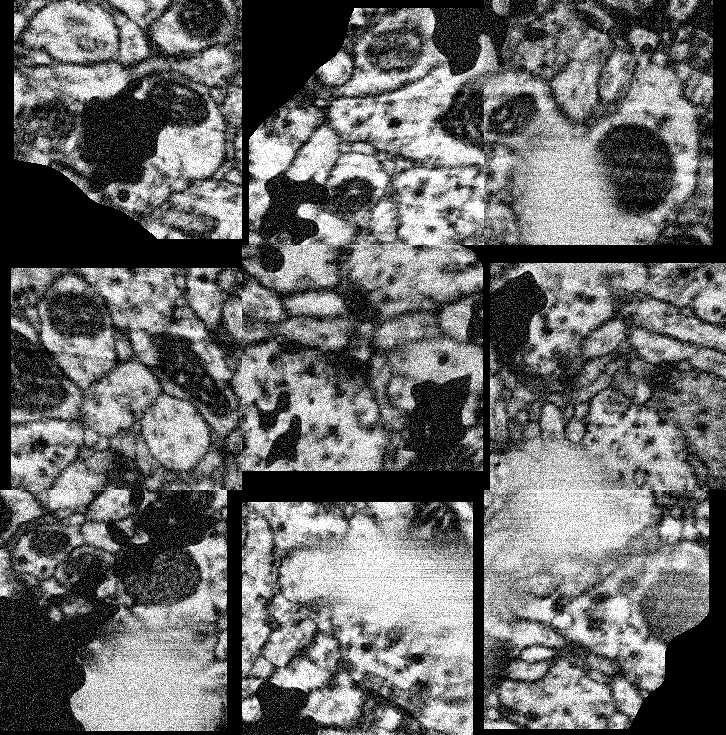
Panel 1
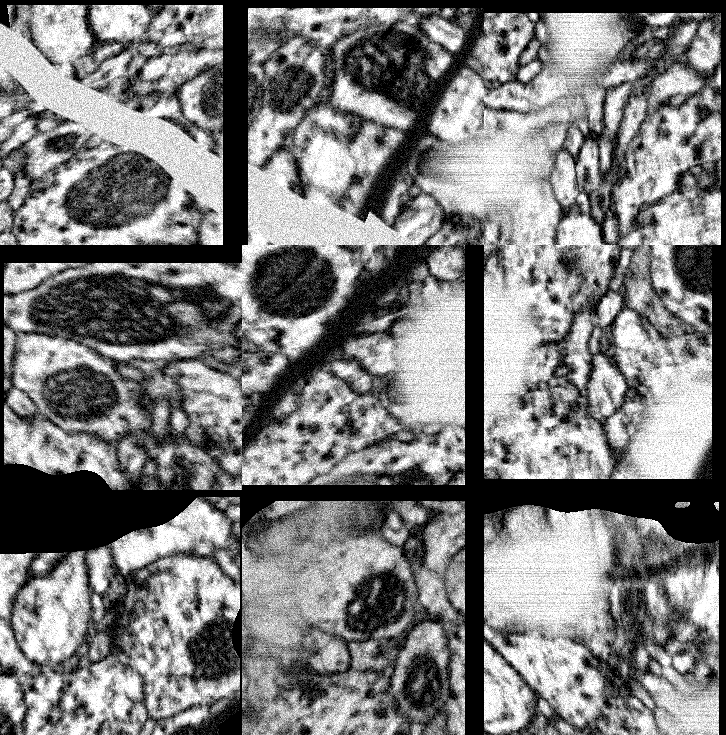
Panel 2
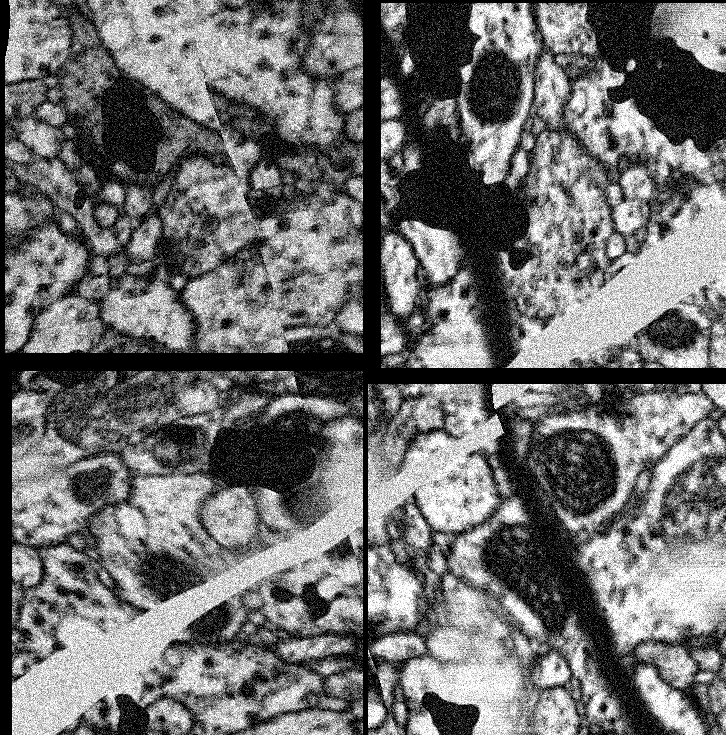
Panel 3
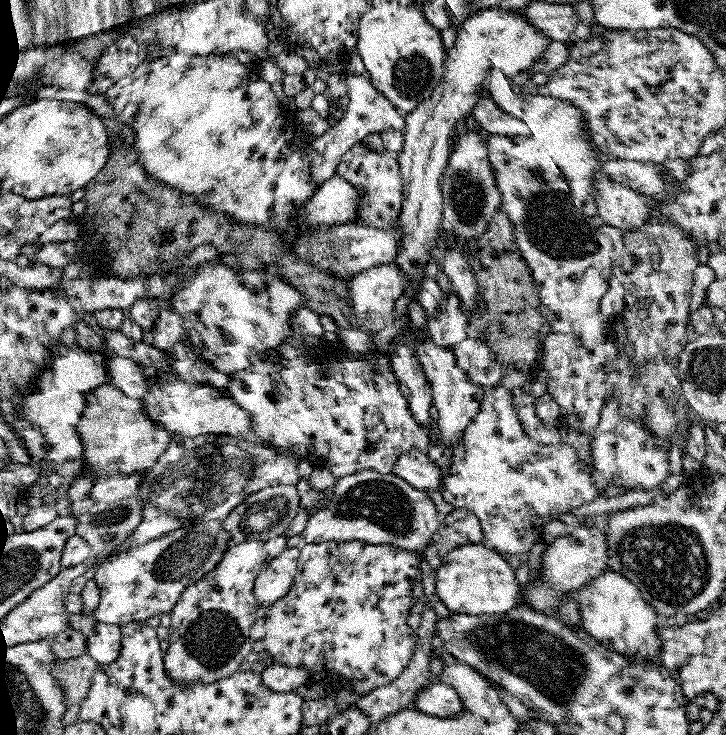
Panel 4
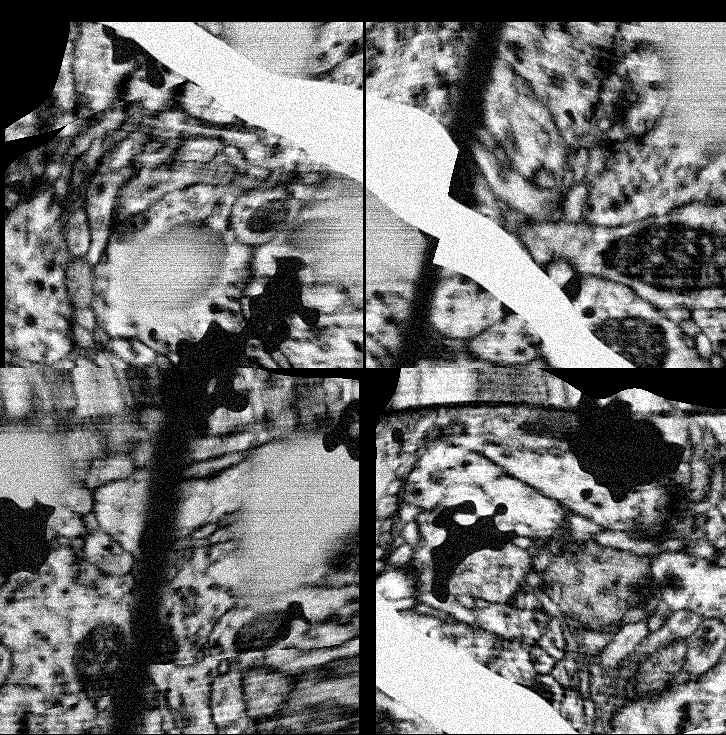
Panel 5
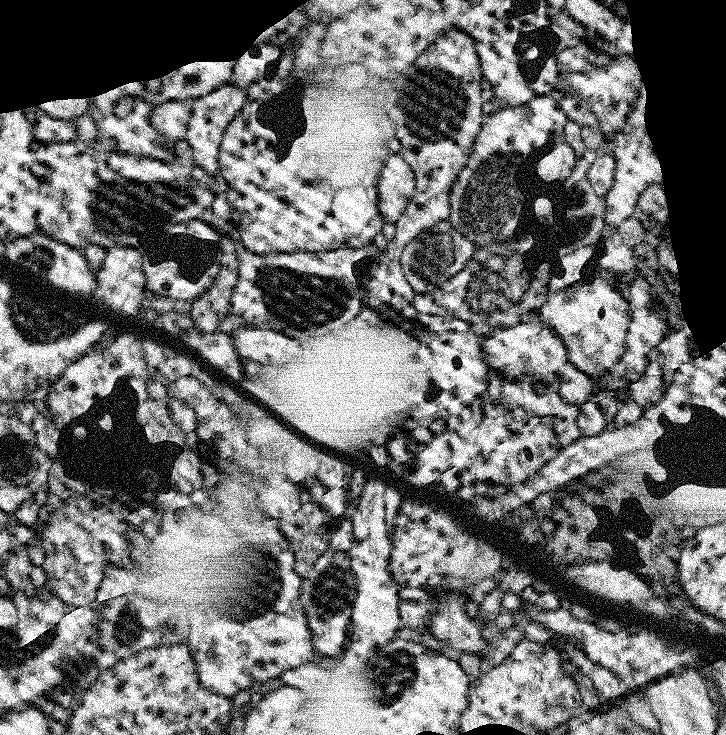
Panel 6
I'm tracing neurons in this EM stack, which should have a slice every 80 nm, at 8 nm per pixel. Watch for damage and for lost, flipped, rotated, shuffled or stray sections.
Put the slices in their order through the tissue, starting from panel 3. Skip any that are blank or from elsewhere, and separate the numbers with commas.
3, 4, 6, 1, 2, 5

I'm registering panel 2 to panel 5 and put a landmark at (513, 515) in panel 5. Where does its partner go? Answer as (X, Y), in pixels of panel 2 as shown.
(510, 707)

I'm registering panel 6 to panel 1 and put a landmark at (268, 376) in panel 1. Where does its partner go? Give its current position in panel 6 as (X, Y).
(253, 152)

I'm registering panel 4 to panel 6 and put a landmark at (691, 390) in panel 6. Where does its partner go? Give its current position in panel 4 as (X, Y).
(40, 330)

